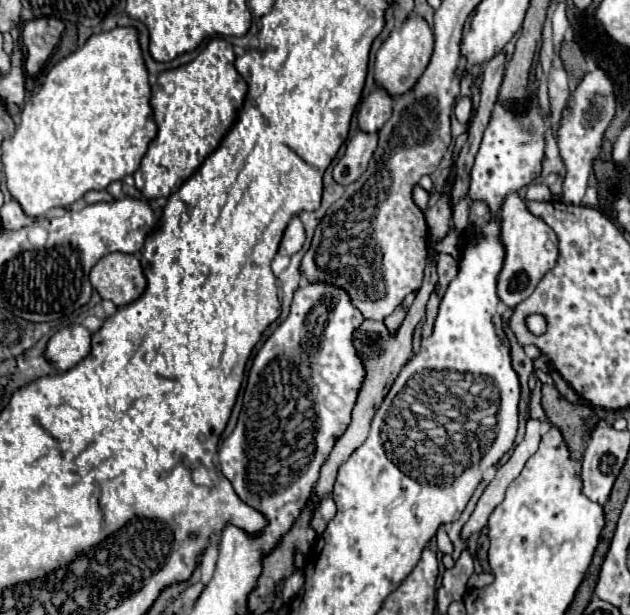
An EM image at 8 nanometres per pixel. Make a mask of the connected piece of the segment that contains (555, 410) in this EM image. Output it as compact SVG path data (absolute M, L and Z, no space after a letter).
M554 385L542 387L542 407L548 421L560 429L570 453L576 453L576 459L582 459L582 447L590 427L598 421L590 405L572 405L568 403Z

